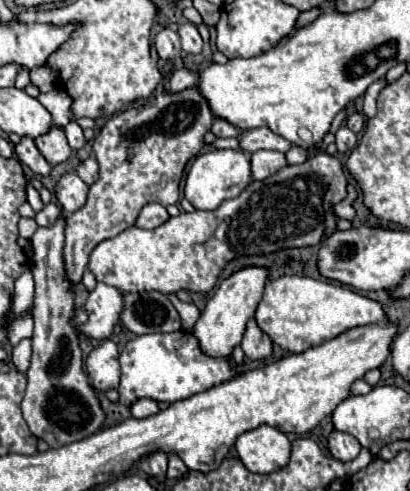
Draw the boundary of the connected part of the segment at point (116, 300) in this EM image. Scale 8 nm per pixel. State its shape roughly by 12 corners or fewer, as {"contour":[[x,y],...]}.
{"contour":[[97,284],[87,298],[89,320],[79,330],[111,338],[123,310],[123,294]]}

